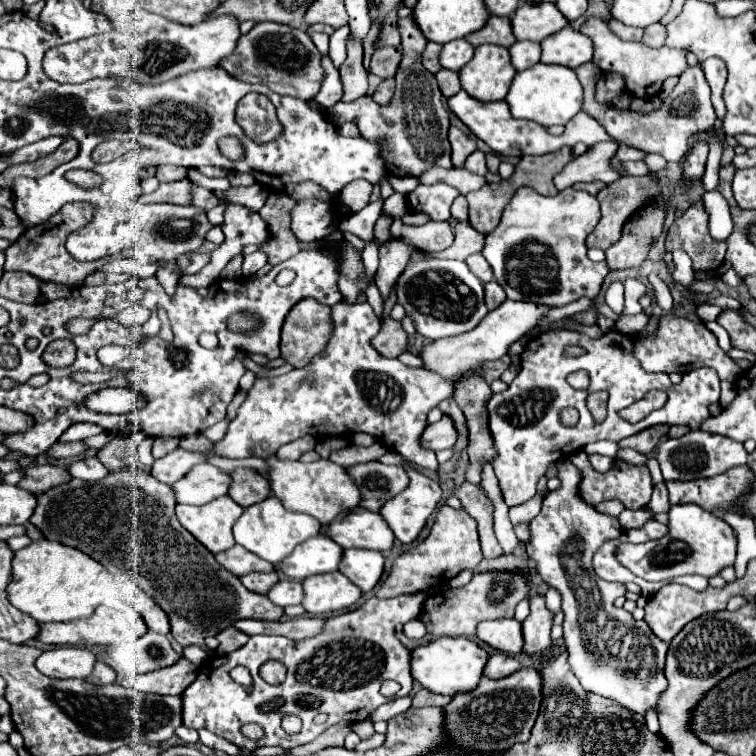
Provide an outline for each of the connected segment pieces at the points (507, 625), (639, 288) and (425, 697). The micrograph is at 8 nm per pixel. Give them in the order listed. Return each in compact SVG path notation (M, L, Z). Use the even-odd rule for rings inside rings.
M516 618L486 620L486 622L478 624L476 636L482 642L490 644L492 648L496 648L504 654L512 654L512 656L518 656L522 652L522 646L524 646L522 622L518 622Z
M628 278L624 280L624 296L626 296L626 308L622 314L638 314L642 312L642 306L640 306L640 298L646 296L648 288L644 282L636 280L636 278Z
M420 690L416 696L414 696L414 702L412 706L446 706L450 704L452 698L450 696L442 696L442 694L432 694L428 690Z

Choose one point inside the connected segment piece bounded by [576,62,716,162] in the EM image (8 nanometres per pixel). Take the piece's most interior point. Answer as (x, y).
(669, 131)

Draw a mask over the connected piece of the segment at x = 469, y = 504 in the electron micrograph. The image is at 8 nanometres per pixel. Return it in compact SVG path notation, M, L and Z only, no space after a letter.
M464 482L456 490L456 496L462 500L464 510L478 522L478 534L480 534L484 558L500 556L502 554L502 546L498 544L498 540L494 536L494 518L492 518L494 504L486 496L486 490L482 488L482 484Z

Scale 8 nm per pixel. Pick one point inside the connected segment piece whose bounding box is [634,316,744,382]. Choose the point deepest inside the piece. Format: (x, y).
(679, 345)

